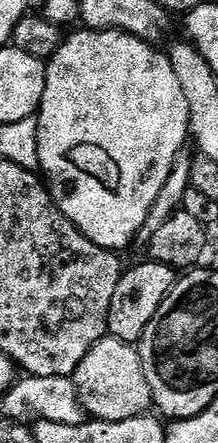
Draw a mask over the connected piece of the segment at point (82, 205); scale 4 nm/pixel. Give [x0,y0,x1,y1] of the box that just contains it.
[37,27,189,251]

